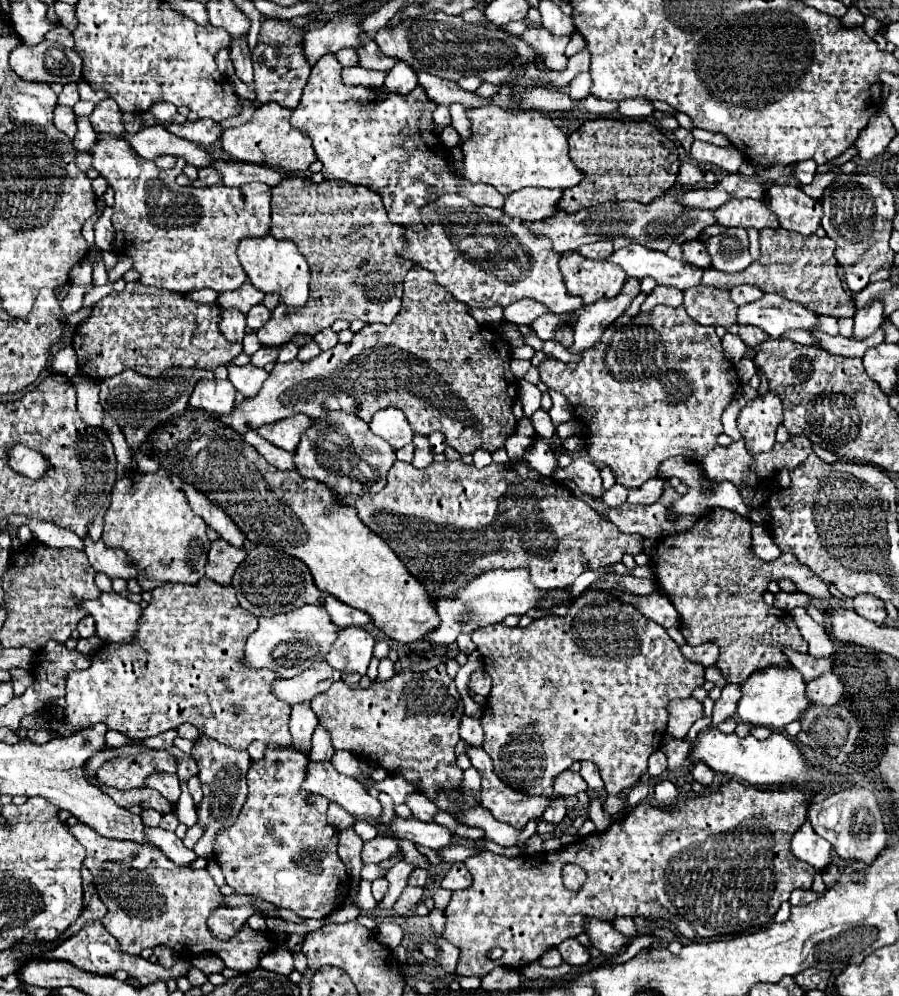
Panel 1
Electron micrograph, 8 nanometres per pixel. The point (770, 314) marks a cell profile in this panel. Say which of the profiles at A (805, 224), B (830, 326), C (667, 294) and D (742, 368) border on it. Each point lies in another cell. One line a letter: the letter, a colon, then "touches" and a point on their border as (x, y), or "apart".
A: apart
B: touches (818, 322)
C: apart
D: apart

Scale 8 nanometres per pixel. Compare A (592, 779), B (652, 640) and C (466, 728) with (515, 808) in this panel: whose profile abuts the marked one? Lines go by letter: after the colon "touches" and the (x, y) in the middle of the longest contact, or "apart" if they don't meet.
A: apart
B: touches (506, 784)
C: touches (474, 745)

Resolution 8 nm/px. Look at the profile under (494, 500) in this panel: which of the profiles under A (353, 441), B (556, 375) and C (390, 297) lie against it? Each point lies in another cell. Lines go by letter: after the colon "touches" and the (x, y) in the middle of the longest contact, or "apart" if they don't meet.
A: touches (369, 492)
B: apart
C: apart

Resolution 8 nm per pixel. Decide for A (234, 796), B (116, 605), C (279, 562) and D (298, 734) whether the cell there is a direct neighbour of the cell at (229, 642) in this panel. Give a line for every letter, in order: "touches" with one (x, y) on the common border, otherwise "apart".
A: touches (222, 744)
B: touches (134, 636)
C: touches (240, 604)
D: touches (288, 725)

